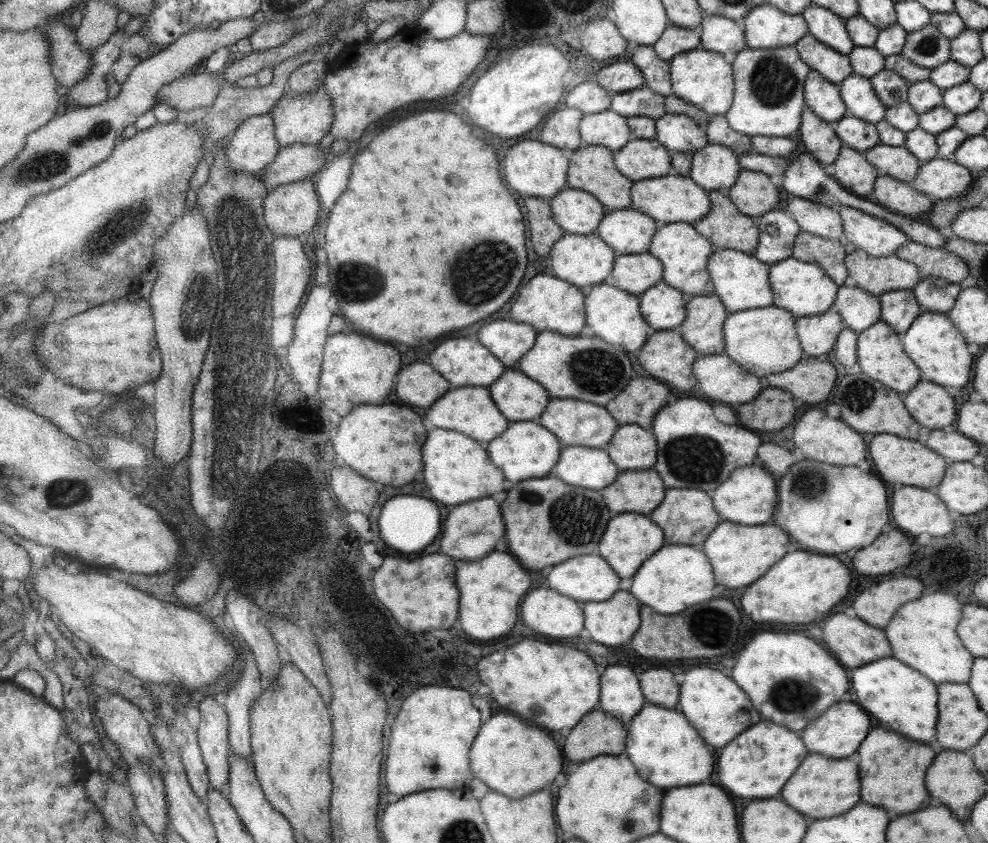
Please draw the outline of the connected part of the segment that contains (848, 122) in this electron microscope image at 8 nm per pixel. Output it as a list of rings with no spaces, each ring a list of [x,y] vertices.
[[[845,114],[837,121],[835,134],[843,145],[865,152],[879,143],[876,127],[860,118]]]

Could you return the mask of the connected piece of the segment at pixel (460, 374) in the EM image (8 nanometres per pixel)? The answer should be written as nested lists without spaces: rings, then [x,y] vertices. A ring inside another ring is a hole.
[[[451,338],[451,340],[441,342],[431,352],[429,364],[435,372],[439,372],[450,384],[459,387],[488,387],[507,369],[480,342],[473,342],[473,340],[467,340],[467,338]]]

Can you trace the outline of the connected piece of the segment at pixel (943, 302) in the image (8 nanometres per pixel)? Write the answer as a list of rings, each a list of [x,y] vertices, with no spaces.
[[[927,275],[912,288],[921,311],[948,313],[959,294],[961,286],[939,277]]]

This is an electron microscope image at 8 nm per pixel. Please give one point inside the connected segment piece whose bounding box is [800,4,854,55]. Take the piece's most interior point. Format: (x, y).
(825, 26)

